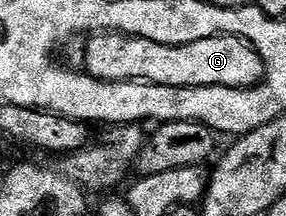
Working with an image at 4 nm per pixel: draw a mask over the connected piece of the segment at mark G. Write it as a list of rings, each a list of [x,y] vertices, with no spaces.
[[[120,33],[93,34],[83,46],[87,56],[86,67],[90,65],[90,53],[102,61],[98,69],[106,69],[106,73],[95,73],[94,78],[111,79],[113,82],[141,81],[143,84],[172,87],[173,89],[198,89],[201,86],[224,86],[229,89],[251,89],[259,86],[265,78],[266,68],[261,55],[253,46],[239,37],[230,34],[200,39],[194,43],[182,45],[166,45],[139,37],[129,37]]]

